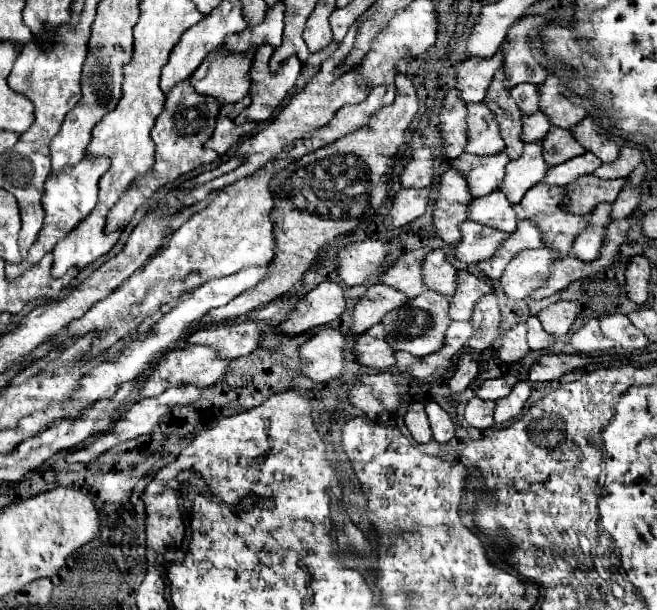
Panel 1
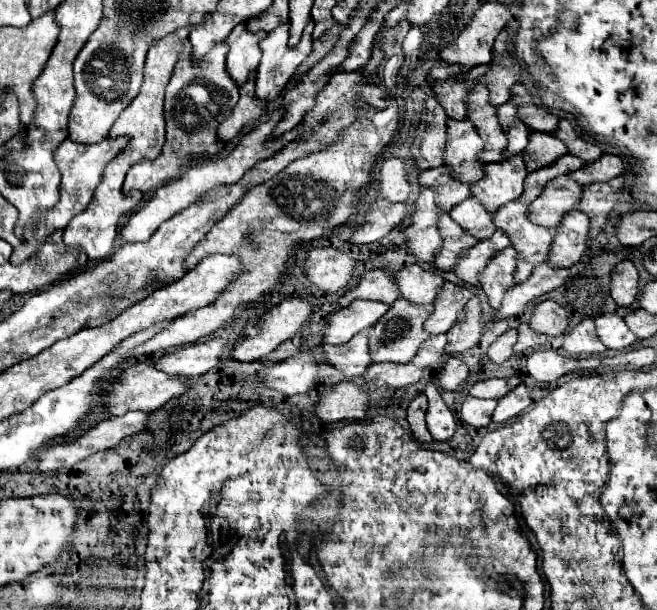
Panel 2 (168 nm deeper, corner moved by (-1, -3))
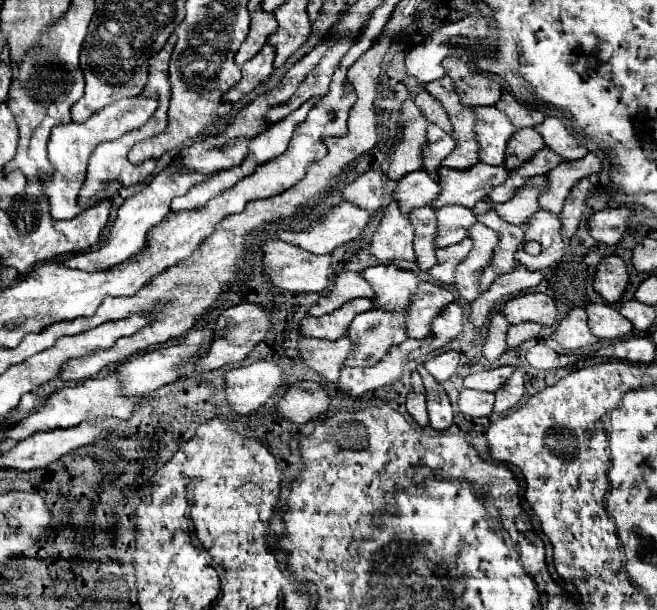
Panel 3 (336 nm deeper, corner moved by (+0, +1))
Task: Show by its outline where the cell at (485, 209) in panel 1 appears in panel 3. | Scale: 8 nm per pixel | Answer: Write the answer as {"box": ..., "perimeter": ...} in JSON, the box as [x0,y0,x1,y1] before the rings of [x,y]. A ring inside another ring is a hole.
{"box":[435,205,477,247],"perimeter":[[[447,205],[437,211],[439,221],[439,237],[435,237],[435,245],[447,247],[463,241],[467,237],[467,229],[477,223],[475,215],[467,207]]]}

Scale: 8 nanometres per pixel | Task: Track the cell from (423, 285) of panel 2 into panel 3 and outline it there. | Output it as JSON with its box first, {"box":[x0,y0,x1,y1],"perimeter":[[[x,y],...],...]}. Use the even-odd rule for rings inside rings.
{"box":[359,265,417,309],"perimeter":[[[375,265],[359,275],[375,289],[375,309],[405,309],[409,295],[417,293],[417,277],[395,265]]]}

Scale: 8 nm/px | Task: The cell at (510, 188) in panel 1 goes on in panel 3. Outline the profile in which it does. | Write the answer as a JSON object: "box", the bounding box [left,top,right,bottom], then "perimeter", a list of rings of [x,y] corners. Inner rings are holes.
{"box":[431,163,507,209],"perimeter":[[[477,163],[471,169],[465,171],[453,171],[447,167],[439,167],[439,185],[443,189],[439,191],[439,199],[431,209],[439,209],[445,205],[463,205],[473,207],[477,201],[487,197],[487,193],[501,185],[507,179],[507,169],[503,165],[493,167],[485,163]]]}

